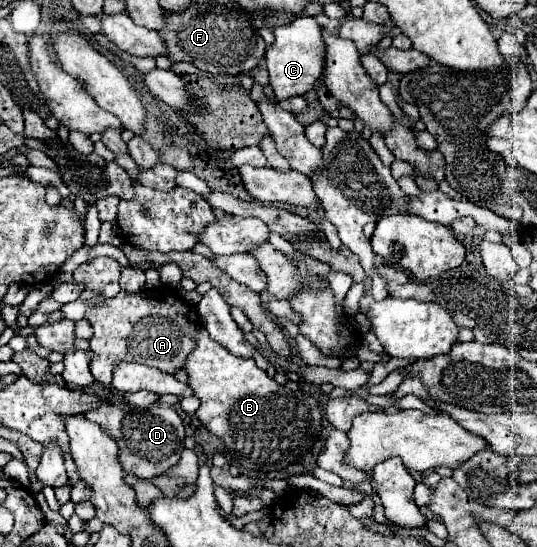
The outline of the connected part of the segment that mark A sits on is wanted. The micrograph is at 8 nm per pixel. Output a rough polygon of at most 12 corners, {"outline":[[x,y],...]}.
{"outline":[[172,290],[118,292],[86,310],[90,370],[174,374],[202,328]]}

